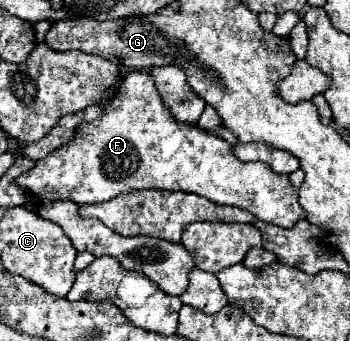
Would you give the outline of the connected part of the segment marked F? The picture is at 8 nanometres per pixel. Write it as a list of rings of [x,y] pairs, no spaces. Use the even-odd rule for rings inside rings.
[[[127,72],[119,78],[119,82],[111,88],[111,98],[105,102],[105,112],[101,118],[89,124],[81,124],[75,138],[49,154],[47,158],[39,160],[37,166],[23,176],[17,178],[17,184],[29,192],[33,192],[41,202],[45,200],[61,200],[69,198],[77,204],[95,204],[107,202],[123,192],[131,190],[183,190],[205,196],[215,204],[239,206],[241,210],[251,212],[263,222],[293,228],[299,220],[305,218],[303,208],[297,200],[297,188],[289,182],[287,174],[275,174],[263,162],[241,162],[233,152],[231,144],[221,140],[215,134],[209,134],[195,124],[179,124],[171,118],[169,108],[163,104],[153,80],[145,72]]]

